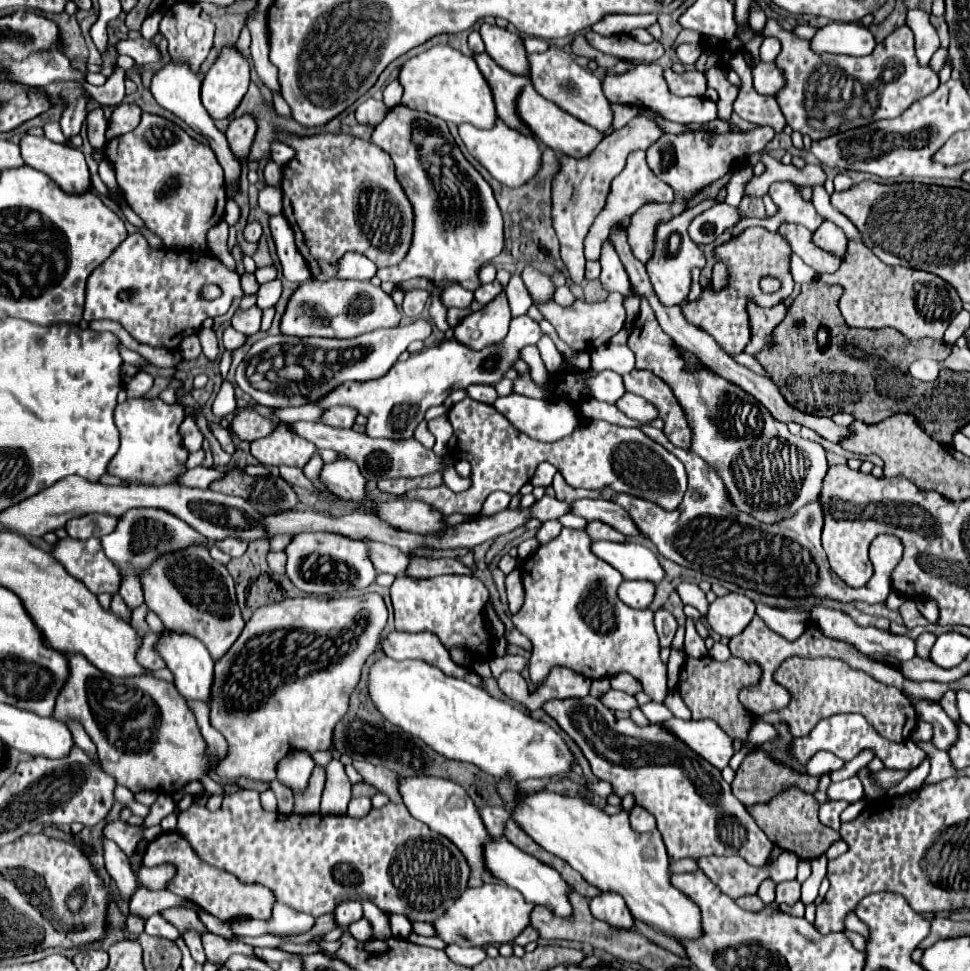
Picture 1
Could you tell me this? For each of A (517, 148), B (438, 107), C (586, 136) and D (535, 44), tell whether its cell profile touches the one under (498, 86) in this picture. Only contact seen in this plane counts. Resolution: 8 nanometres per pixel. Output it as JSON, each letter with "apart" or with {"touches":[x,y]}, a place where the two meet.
{"A":{"touches":[513,128]},"B":{"touches":[488,85]},"C":{"touches":[518,114]},"D":"apart"}

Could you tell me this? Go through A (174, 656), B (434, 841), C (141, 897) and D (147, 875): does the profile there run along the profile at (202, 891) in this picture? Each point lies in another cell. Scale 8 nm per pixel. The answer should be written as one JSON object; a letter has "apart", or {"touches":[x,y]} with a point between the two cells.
{"A":"apart","B":{"touches":[223,869]},"C":{"touches":[185,898]},"D":{"touches":[163,864]}}

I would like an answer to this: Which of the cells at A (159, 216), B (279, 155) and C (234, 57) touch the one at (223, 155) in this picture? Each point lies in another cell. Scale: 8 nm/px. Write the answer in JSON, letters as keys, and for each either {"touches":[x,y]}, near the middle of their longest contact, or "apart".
{"A":{"touches":[218,163]},"B":"apart","C":{"touches":[202,103]}}

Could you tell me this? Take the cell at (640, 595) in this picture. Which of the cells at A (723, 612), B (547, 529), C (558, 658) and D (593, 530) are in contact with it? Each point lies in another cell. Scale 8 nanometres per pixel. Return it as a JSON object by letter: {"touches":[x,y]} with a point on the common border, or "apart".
{"A":"apart","B":"apart","C":{"touches":[624,602]},"D":"apart"}

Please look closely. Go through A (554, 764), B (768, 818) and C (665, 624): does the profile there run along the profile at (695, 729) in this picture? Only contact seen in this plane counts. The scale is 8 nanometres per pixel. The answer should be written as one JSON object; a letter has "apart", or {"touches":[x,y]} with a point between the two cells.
{"A":"apart","B":"apart","C":"apart"}

